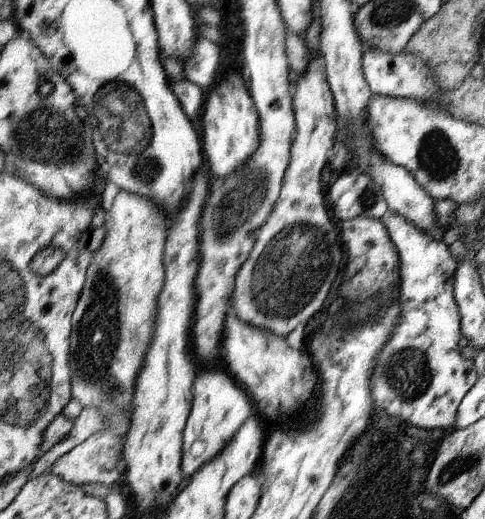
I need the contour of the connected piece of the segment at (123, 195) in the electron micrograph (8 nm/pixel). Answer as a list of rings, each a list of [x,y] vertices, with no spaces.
[[[120,191],[114,198],[111,209],[106,212],[104,218],[104,224],[101,228],[104,233],[103,246],[93,253],[92,264],[87,270],[87,280],[84,284],[83,294],[80,295],[80,300],[77,303],[76,310],[72,315],[72,334],[71,334],[71,347],[70,347],[70,368],[73,371],[72,374],[72,397],[73,400],[77,400],[81,404],[82,408],[97,408],[101,414],[103,414],[103,420],[107,424],[107,428],[96,431],[94,434],[88,436],[83,441],[76,441],[75,445],[70,451],[65,451],[59,455],[57,464],[51,473],[63,477],[66,481],[76,485],[83,484],[105,484],[110,486],[115,484],[121,473],[117,469],[117,459],[120,454],[123,454],[123,442],[126,435],[130,431],[130,423],[132,422],[132,400],[134,393],[136,392],[136,384],[138,375],[144,368],[144,360],[146,359],[146,353],[152,346],[154,340],[154,331],[156,330],[156,317],[158,316],[158,301],[164,288],[166,272],[164,268],[164,244],[167,242],[167,224],[169,220],[166,218],[166,213],[157,207],[150,199],[145,199],[139,195],[131,195],[126,191]]]

